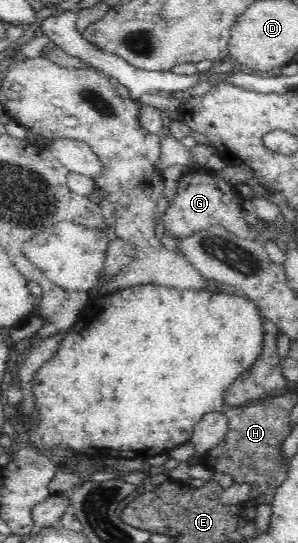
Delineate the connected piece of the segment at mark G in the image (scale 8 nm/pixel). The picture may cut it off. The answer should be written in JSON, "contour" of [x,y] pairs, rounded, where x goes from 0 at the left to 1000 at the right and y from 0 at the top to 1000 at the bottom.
{"contour":[[[658,308],[631,311],[601,331],[587,366],[574,381],[540,400],[550,405],[557,425],[570,435],[631,438],[658,427],[738,416],[762,427],[812,440],[842,435],[839,416],[812,400],[812,376],[819,365],[802,359],[782,341],[745,335],[728,326],[708,326],[698,317],[661,313]]]}

